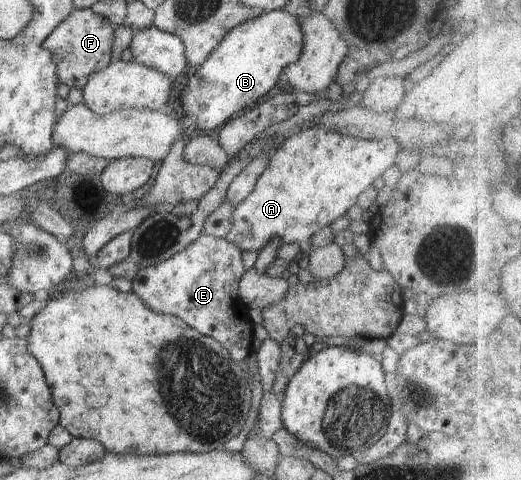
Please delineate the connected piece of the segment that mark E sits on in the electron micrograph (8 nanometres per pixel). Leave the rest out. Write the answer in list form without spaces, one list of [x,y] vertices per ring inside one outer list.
[[[206,233],[190,246],[155,266],[140,268],[131,279],[132,292],[157,314],[180,318],[189,328],[219,341],[235,362],[242,363],[253,349],[249,307],[241,303],[239,281],[245,272],[242,250],[224,238]]]

